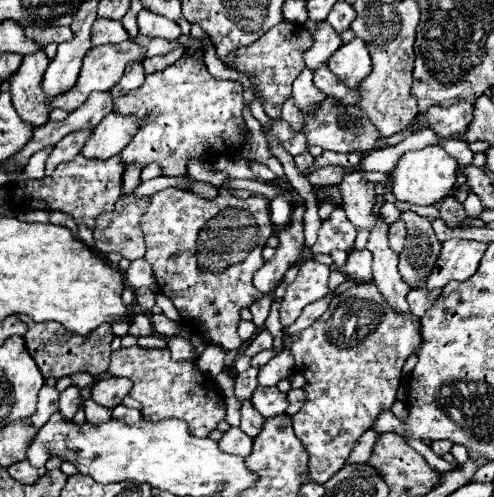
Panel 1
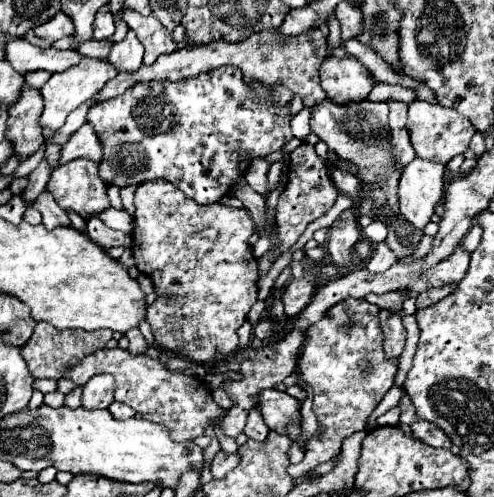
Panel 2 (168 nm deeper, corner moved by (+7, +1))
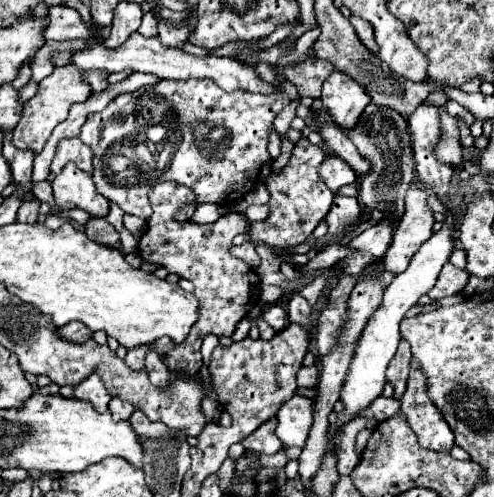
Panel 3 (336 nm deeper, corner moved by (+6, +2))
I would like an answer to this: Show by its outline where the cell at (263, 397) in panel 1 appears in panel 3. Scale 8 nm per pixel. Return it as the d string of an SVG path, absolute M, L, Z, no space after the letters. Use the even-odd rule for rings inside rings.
M294 395L282 405L276 415L276 435L280 437L284 447L302 447L302 443L306 443L306 435L314 423L312 409L314 403L302 395Z

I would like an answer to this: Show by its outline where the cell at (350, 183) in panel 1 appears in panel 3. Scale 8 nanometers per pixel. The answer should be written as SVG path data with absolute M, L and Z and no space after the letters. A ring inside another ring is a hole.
M328 155L324 159L324 163L318 167L318 175L334 193L340 187L344 187L346 183L354 183L358 179L356 173L344 163L344 159L340 159L336 155Z

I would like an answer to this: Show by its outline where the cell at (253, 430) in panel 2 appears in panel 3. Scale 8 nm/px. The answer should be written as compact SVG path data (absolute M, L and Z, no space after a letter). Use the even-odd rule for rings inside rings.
M270 419L266 421L262 427L258 427L258 431L254 431L252 435L248 435L242 445L246 447L246 451L256 451L256 453L278 453L284 445L282 441L276 437L276 425L278 421L276 419Z

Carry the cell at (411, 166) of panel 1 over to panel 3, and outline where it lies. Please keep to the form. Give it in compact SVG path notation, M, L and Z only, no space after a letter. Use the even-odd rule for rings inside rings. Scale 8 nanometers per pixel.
M412 185L406 193L406 211L394 229L392 243L382 257L384 269L398 275L402 273L414 253L420 249L424 241L432 237L432 209L426 203L428 193L420 185Z

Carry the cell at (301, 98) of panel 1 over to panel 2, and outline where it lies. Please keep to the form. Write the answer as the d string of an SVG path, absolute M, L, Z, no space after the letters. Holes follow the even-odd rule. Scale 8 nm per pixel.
M303 108L293 120L291 120L291 130L293 130L293 136L299 138L299 140L305 140L311 132L309 128L309 118L311 118L311 110L309 108Z

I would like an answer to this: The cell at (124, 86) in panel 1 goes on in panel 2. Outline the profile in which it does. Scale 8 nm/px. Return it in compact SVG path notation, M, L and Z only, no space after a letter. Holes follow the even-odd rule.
M129 30L125 40L117 42L109 54L109 62L119 72L135 72L143 64L143 44L137 40L135 32Z

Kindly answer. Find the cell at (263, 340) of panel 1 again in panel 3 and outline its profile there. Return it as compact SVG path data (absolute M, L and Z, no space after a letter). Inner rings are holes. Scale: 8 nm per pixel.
M274 305L274 307L266 309L266 313L264 313L264 321L266 321L268 325L272 325L274 331L282 331L282 329L286 327L286 311L284 311L282 307Z

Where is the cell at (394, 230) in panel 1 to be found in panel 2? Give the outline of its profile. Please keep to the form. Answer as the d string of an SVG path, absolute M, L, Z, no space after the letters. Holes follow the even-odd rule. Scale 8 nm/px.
M379 242L373 250L373 256L367 262L367 270L369 272L385 272L389 266L393 266L397 262L397 256L389 250L387 242Z

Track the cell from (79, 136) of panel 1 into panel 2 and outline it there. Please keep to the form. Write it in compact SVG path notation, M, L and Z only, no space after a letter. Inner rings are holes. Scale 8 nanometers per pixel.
M43 158L43 160L39 162L39 166L29 174L29 184L27 184L25 192L23 192L23 198L25 198L27 202L33 202L33 200L43 192L45 184L49 182L51 170L53 170L53 168L49 166L47 158Z

